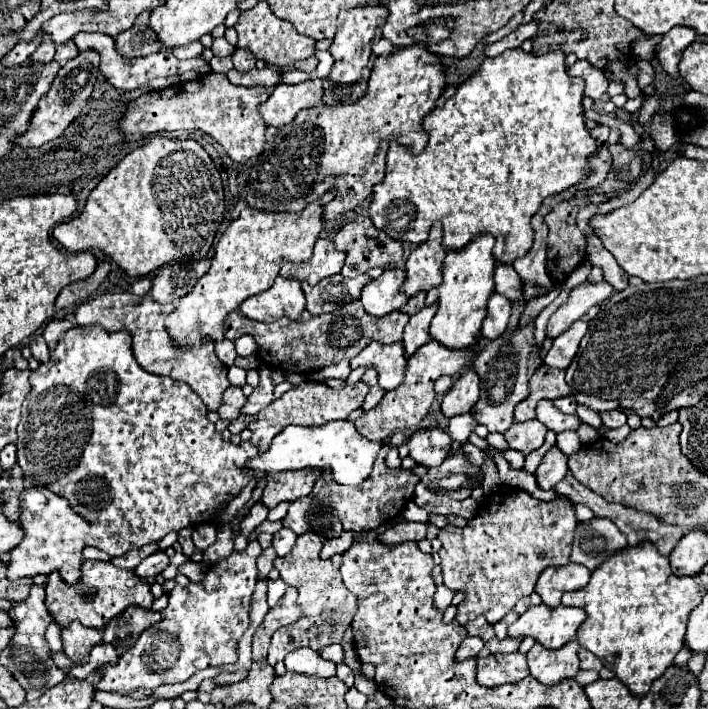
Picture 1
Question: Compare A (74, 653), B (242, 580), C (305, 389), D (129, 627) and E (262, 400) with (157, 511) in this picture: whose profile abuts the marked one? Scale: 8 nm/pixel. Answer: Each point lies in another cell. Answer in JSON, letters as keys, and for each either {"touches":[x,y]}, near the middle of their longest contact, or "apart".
{"A":"apart","B":"apart","C":{"touches":[254,445]},"D":"apart","E":"apart"}

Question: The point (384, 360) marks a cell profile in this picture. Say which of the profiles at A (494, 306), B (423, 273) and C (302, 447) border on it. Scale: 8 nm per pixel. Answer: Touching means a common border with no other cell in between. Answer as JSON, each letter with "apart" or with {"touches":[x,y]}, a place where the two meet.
{"A":"apart","B":"apart","C":"apart"}

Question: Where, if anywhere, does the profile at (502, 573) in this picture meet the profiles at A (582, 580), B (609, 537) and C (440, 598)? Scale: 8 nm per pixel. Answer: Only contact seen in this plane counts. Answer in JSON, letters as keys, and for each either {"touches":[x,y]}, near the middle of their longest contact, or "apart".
{"A":{"touches":[543,570]},"B":{"touches":[572,541]},"C":{"touches":[448,588]}}

